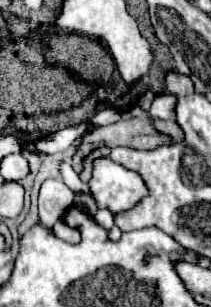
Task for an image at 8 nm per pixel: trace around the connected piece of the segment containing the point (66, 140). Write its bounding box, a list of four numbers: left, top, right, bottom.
[35,122,87,154]

